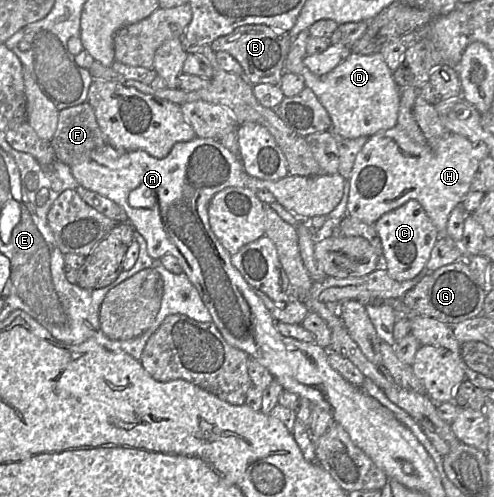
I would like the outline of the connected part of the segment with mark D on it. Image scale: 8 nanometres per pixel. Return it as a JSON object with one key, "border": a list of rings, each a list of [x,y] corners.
{"border":[[[380,52],[361,55],[351,53],[332,71],[315,75],[303,63],[285,60],[285,72],[301,75],[306,87],[310,88],[328,111],[332,129],[344,138],[371,137],[397,124],[401,88],[393,77]]]}

